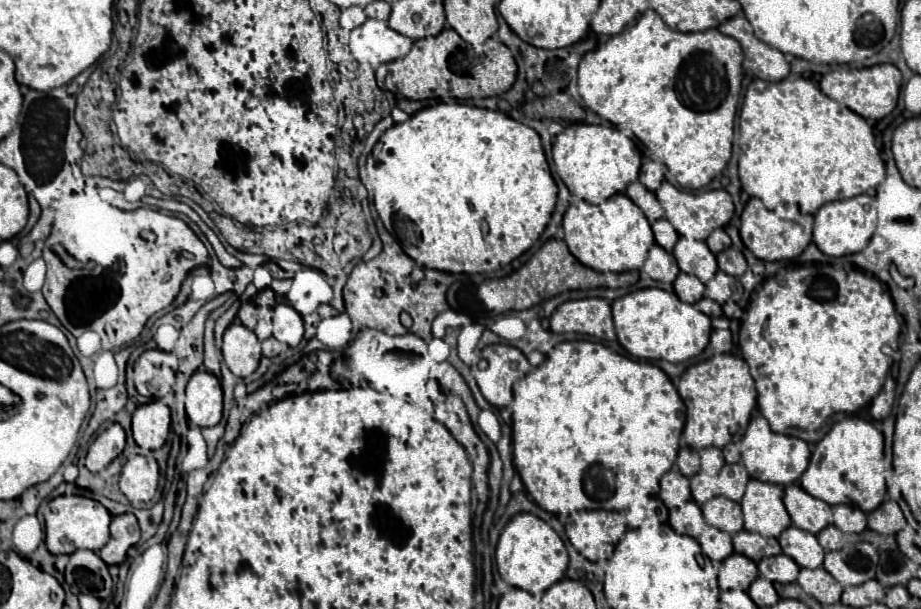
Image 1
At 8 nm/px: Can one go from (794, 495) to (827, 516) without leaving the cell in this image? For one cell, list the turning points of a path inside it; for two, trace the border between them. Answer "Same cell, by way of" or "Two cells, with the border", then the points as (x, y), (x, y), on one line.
Same cell, by way of (825, 515)

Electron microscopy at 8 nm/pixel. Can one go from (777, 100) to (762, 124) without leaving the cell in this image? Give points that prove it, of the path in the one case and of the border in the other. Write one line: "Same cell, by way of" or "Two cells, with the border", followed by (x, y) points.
Same cell, by way of (766, 110)

